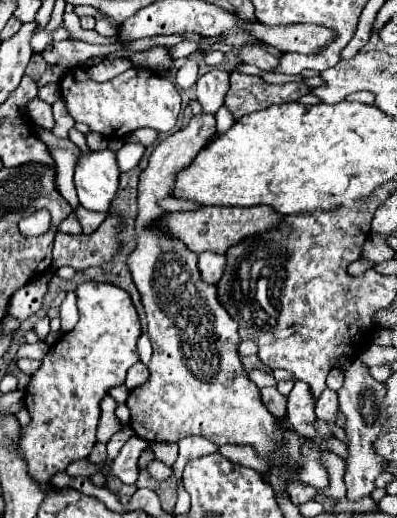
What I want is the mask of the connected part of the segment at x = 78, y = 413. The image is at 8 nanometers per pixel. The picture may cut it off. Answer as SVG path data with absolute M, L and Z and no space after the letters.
M81 283L77 287L79 321L73 331L65 333L55 347L49 349L41 367L31 375L31 383L25 389L25 407L31 415L31 423L23 427L21 449L29 465L29 475L39 483L47 484L53 474L66 470L69 463L87 459L95 445L95 427L99 421L99 403L111 387L123 385L131 365L139 361L137 341L141 337L141 323L131 297L109 283Z

